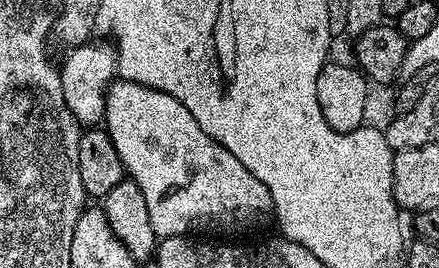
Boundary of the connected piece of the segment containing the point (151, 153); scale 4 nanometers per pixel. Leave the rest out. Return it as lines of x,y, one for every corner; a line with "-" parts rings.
123,79
113,80
104,100
104,119
114,151
124,164
125,174
138,183
142,195
146,197
146,211
150,211
150,223
157,238
182,237
195,234
195,229
225,229
232,233
235,229
248,229
256,225
264,216
272,213
270,191
226,147
222,147
186,111
186,107
169,93
139,85

